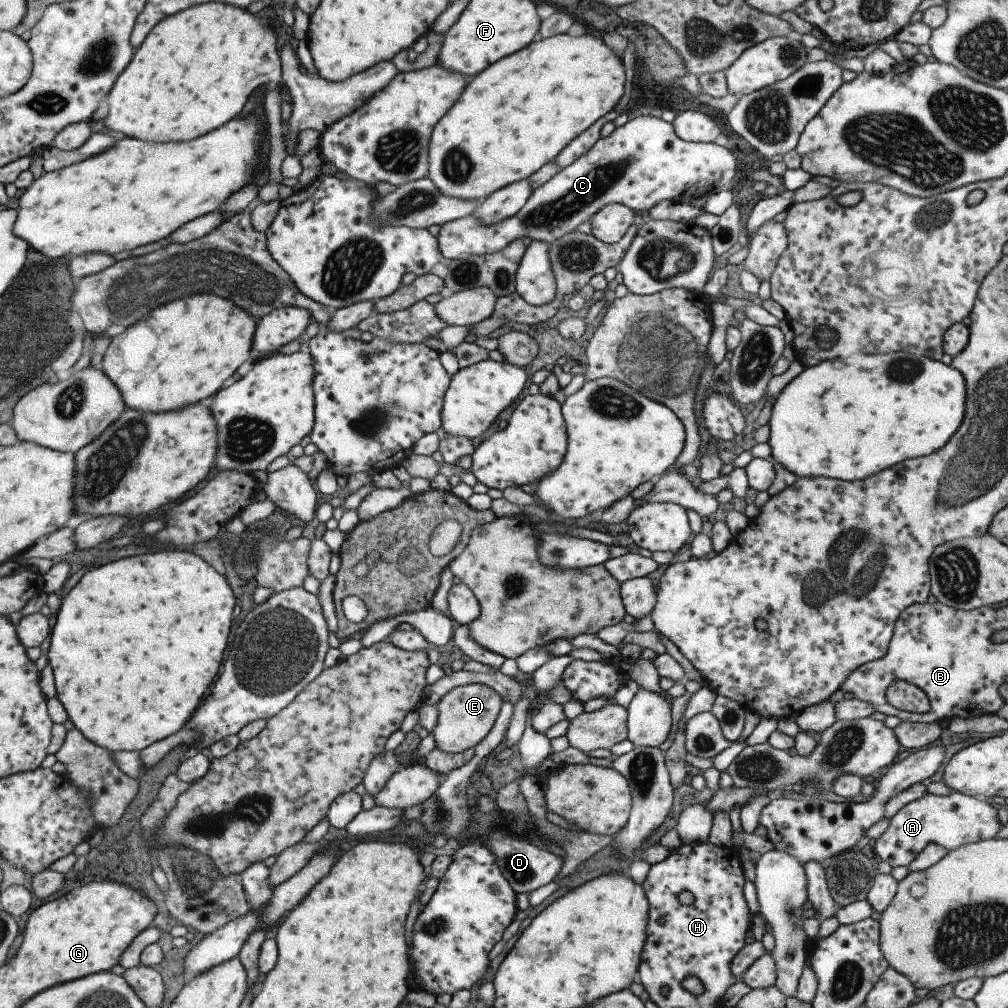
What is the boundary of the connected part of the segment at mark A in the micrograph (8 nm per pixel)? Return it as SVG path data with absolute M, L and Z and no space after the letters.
M926 793L922 798L903 806L889 819L889 827L874 840L872 850L880 861L884 861L892 868L907 867L928 843L940 845L949 851L994 838L1001 828L996 811L997 807L994 804L982 798L960 793L948 796L933 796Z

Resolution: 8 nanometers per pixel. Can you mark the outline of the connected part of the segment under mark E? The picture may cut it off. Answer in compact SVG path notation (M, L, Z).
M470 683L449 690L435 704L437 724L430 733L434 741L434 748L449 755L474 749L480 741L483 741L489 730L492 730L501 704L500 695L480 683Z

